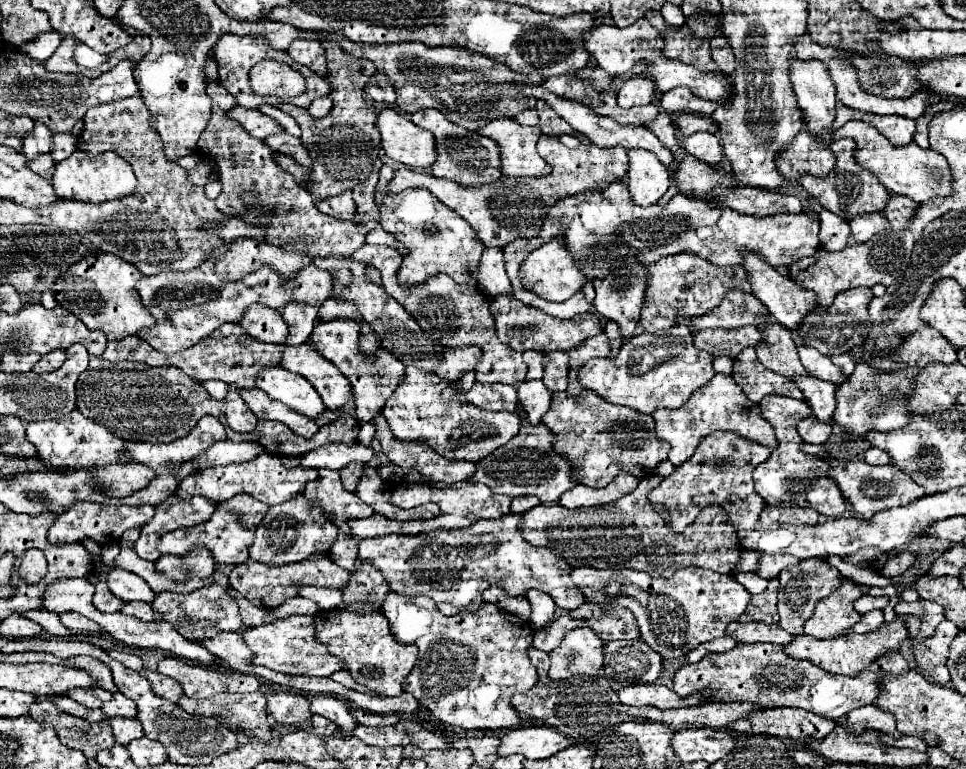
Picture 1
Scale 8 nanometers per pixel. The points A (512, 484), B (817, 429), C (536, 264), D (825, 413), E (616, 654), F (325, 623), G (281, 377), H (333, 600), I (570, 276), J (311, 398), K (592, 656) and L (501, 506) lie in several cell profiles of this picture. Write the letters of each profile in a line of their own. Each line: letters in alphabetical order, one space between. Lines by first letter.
A
B
C I
D
E
F
G J
H
K
L

